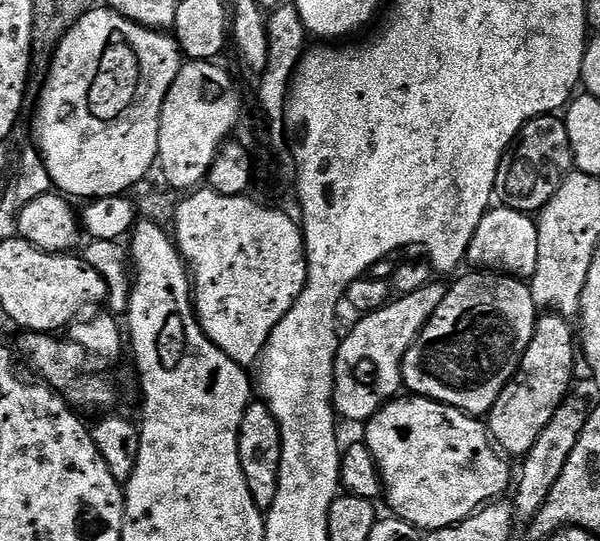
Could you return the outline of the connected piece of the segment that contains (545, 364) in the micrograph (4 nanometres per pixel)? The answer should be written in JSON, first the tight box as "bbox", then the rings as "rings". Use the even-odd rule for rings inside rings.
{"bbox":[487,314,579,456],"rings":[[[538,314],[531,345],[527,345],[517,372],[499,393],[495,405],[487,413],[490,436],[506,456],[526,455],[531,445],[535,445],[539,433],[547,429],[551,417],[555,417],[555,409],[559,409],[559,405],[570,394],[573,362],[579,359],[579,351],[575,346],[574,328],[572,331],[569,323],[570,320],[562,314]]]}

